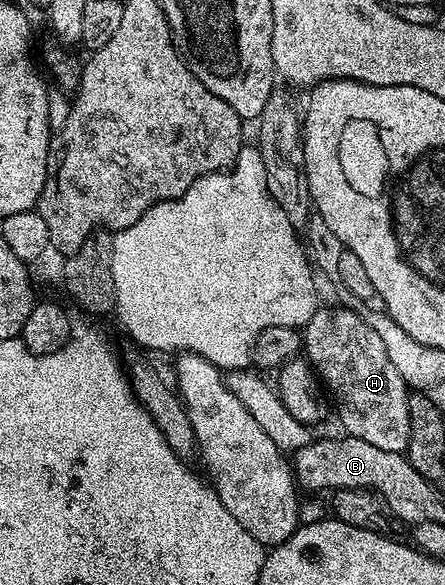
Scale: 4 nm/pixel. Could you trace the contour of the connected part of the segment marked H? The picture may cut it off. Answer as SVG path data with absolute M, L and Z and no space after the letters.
M318 306L313 317L307 319L302 330L304 354L312 366L312 370L319 376L322 384L333 393L332 402L337 405L337 413L343 425L343 431L375 445L377 449L386 452L406 452L409 441L408 397L410 395L407 383L393 366L393 361L382 344L381 337L371 327L364 317L359 317L353 310L343 307Z

